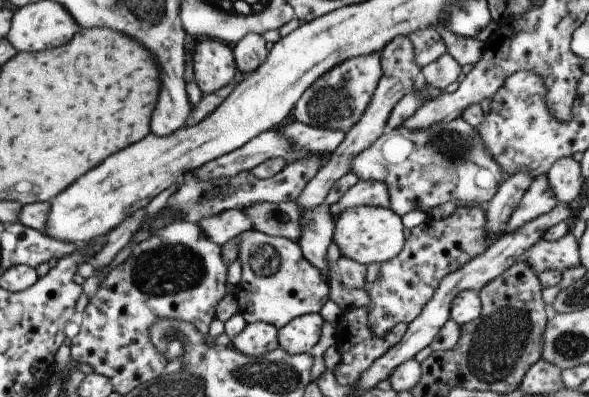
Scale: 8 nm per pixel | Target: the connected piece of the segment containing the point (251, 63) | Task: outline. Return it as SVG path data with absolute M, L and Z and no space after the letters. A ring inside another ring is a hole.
M245 34L234 46L232 46L233 59L237 66L238 75L253 73L253 70L265 61L267 48L261 35Z

